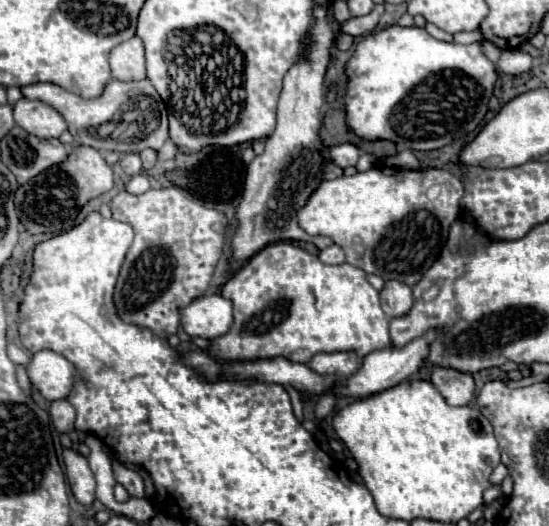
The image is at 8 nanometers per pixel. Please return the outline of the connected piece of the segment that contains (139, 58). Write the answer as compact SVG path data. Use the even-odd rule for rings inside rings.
M138 36L118 44L110 52L110 68L112 76L124 82L136 82L146 78L146 64L144 64L144 46Z

